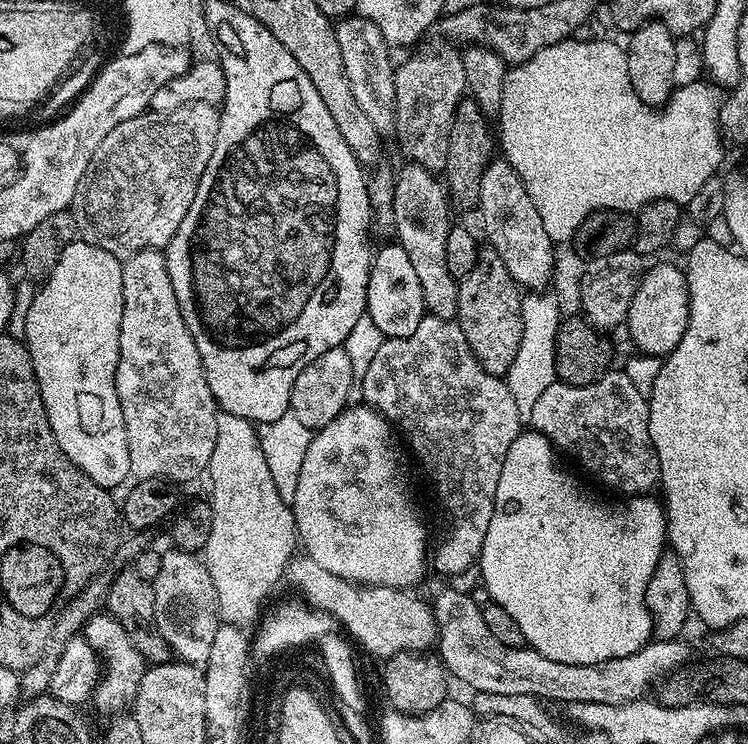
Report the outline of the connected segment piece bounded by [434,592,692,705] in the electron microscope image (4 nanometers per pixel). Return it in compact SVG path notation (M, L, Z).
M464 592L442 593L434 600L434 611L438 655L449 677L456 679L457 676L472 687L473 693L528 694L543 702L562 700L565 705L576 702L622 704L641 699L648 687L651 689L661 678L683 669L692 656L683 639L653 639L642 650L626 654L626 658L610 658L597 664L554 662L554 658L546 658L546 654L527 646L502 646L502 642L490 634L486 618L482 618L481 605L475 604Z

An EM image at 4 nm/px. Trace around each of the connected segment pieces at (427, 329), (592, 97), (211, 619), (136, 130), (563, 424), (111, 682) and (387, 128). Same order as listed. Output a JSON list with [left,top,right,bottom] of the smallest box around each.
[[358,314,522,576],[498,38,724,242],[151,550,221,666],[70,102,219,258],[530,370,660,497],[82,614,146,713],[335,14,398,134]]

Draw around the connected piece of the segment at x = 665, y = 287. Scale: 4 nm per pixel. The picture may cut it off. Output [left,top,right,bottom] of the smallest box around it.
[626,264,690,357]

